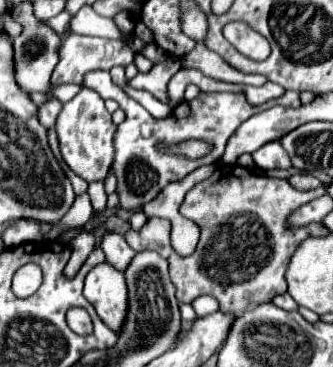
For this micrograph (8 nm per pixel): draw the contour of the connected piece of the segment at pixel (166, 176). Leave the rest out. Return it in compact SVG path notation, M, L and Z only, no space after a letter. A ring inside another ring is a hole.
M88 71L84 85L98 91L100 97L104 95L104 99L114 99L120 103L120 109L126 113L126 119L118 125L116 133L114 133L114 163L110 165L110 173L116 175L116 193L120 199L120 209L124 211L134 211L140 209L144 203L156 199L156 195L174 181L184 179L188 173L192 173L194 169L202 167L202 165L210 165L210 163L218 163L224 155L224 147L226 141L230 139L230 135L238 129L238 125L242 125L248 117L252 117L254 113L266 111L274 105L282 105L282 107L298 107L300 103L300 91L286 91L282 97L266 101L258 107L252 107L244 95L236 95L236 93L200 93L194 101L182 101L170 117L166 119L154 119L138 101L134 101L132 97L128 97L118 85L112 83L110 73L108 71ZM186 139L204 139L208 143L214 145L212 153L208 153L202 159L186 159L186 157L176 157L176 155L166 155L160 153L156 149L156 143L164 141L164 143L180 143Z

